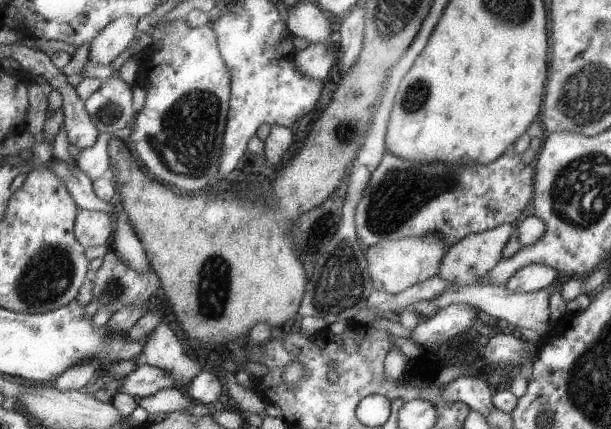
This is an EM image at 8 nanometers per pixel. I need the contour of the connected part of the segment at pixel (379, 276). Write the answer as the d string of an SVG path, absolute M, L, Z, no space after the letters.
M438 235L422 237L404 237L381 240L379 243L366 247L368 270L376 291L386 291L393 295L406 291L413 284L424 282L439 274L439 266L448 248L444 238Z

